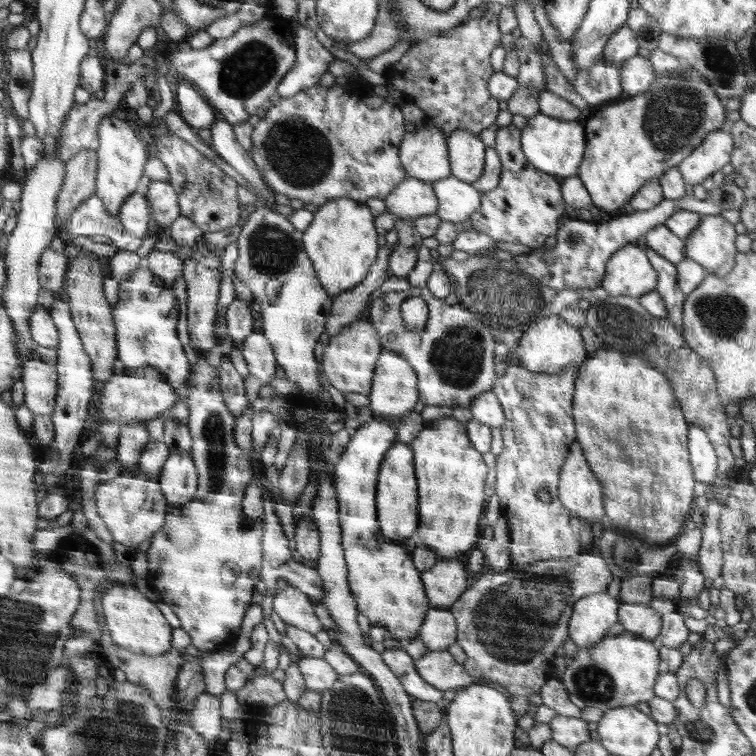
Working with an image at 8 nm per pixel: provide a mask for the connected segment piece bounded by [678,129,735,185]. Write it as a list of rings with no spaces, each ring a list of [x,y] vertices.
[[[722,129],[711,132],[698,148],[679,163],[678,170],[686,184],[702,184],[731,162],[734,150],[735,142],[731,133]]]

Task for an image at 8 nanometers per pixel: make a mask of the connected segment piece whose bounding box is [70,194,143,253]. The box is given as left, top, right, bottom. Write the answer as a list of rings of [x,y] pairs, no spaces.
[[[95,194],[91,196],[90,199],[86,199],[80,206],[76,209],[76,212],[72,214],[72,219],[70,219],[70,233],[71,236],[96,236],[96,234],[100,234],[102,236],[106,236],[110,238],[113,245],[118,247],[118,249],[134,252],[143,244],[142,239],[135,237],[133,234],[126,232],[126,229],[122,226],[120,219],[118,217],[112,217],[108,211],[106,211],[106,207],[104,207],[104,203],[100,197]]]

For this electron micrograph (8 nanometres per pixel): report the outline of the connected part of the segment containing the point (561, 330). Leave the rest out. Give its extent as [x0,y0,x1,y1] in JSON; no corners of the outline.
[515,315,586,374]

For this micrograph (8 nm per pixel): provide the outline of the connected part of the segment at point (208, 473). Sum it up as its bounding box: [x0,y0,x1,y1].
[146,349,262,651]

